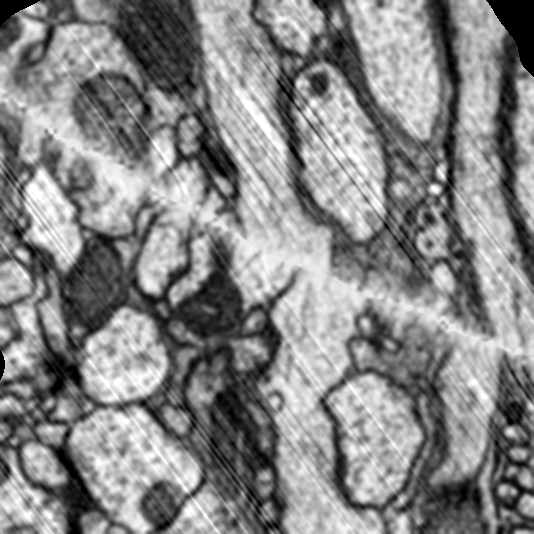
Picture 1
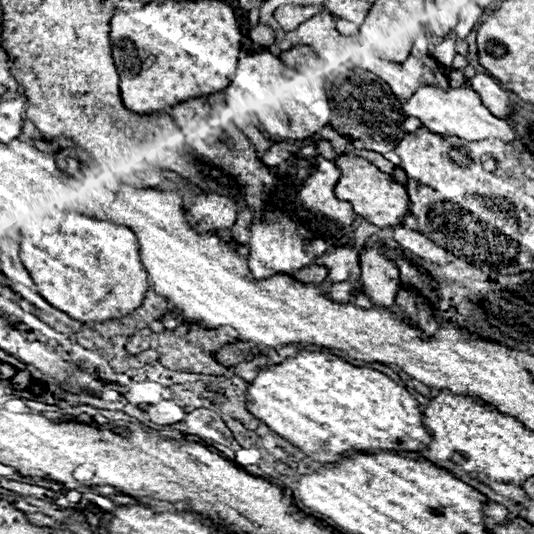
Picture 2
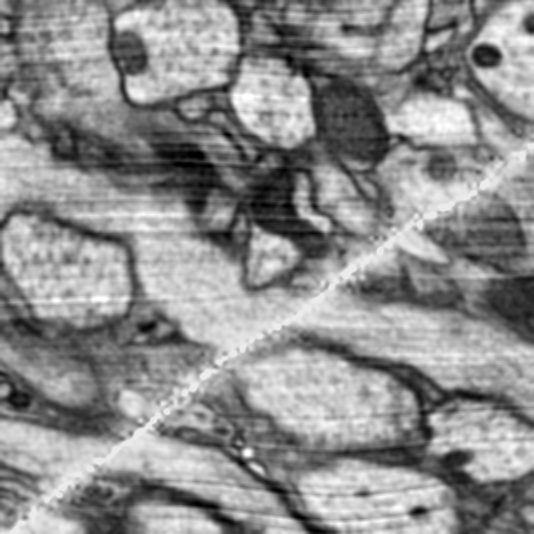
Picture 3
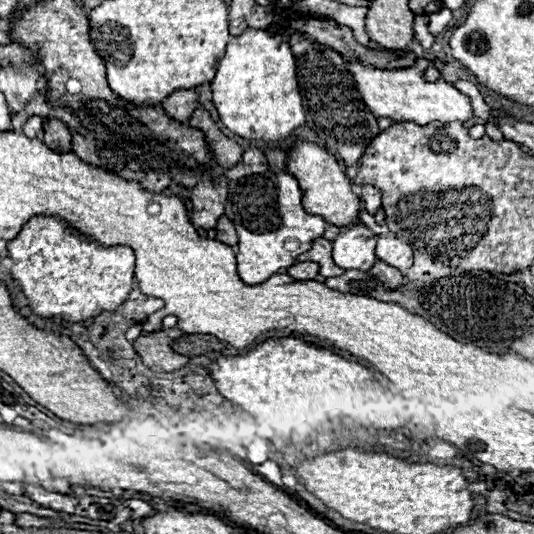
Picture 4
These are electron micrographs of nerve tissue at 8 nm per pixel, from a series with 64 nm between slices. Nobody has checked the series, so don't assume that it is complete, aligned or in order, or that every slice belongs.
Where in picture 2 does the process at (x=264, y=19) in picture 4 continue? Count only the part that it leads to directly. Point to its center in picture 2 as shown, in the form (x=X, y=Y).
(x=262, y=36)

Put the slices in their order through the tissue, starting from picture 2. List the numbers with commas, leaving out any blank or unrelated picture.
2, 3, 1, 4

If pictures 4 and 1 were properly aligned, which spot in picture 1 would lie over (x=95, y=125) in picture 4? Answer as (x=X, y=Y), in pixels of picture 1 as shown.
(x=238, y=489)

